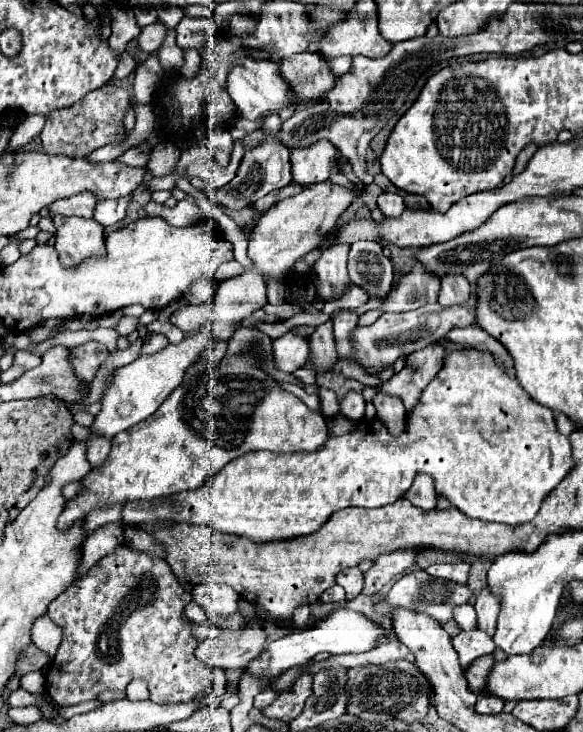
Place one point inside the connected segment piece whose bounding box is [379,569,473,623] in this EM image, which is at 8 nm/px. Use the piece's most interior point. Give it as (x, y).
(419, 591)

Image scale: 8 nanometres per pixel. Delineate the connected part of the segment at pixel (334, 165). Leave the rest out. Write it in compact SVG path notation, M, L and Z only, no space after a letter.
M317 141L307 149L291 151L293 181L299 185L311 185L319 181L329 181L331 175L341 173L335 147L329 141Z

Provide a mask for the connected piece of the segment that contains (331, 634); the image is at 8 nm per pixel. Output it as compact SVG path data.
M337 609L333 611L327 619L321 619L317 625L313 625L311 629L307 627L305 631L295 631L283 639L277 639L273 643L269 643L267 651L263 651L255 661L249 663L249 673L251 675L261 675L261 677L269 677L269 681L273 677L277 677L279 673L283 673L285 669L291 669L295 665L303 665L307 661L311 661L317 653L329 653L329 655L341 655L341 653L365 653L371 651L375 645L379 645L383 639L387 639L387 643L395 643L395 633L383 629L379 623L375 623L373 619L367 619L363 613L351 611L351 609Z

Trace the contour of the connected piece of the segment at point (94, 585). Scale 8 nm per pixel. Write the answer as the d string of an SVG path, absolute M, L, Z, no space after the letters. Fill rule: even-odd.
M121 545L113 555L103 557L81 579L77 579L67 593L59 595L49 605L47 615L63 629L63 641L45 675L47 697L59 707L69 707L97 699L97 695L107 689L125 689L133 679L145 679L151 693L149 701L159 705L199 699L211 685L213 675L211 669L203 667L195 657L195 649L199 647L199 639L193 635L195 623L187 621L183 615L189 601L191 593L183 591L167 561L133 551L125 545Z

